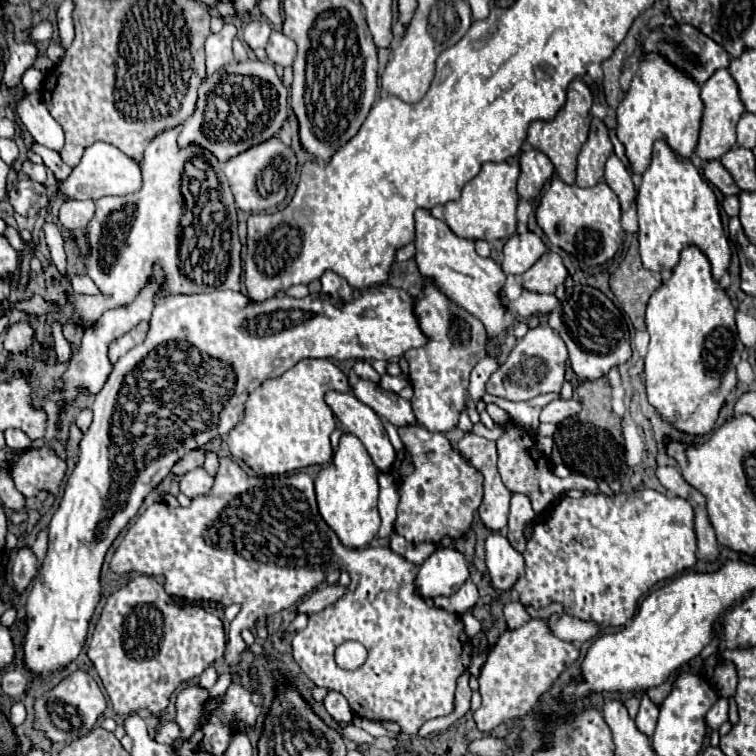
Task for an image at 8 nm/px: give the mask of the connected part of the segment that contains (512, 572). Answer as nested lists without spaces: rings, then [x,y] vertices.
[[[491,532],[487,536],[485,550],[487,550],[487,570],[493,586],[499,590],[509,590],[525,570],[523,556],[515,552],[509,540],[499,532]]]

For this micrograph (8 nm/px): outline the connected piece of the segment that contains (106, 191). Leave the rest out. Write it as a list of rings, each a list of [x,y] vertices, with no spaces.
[[[95,142],[91,148],[85,148],[81,162],[71,170],[67,180],[59,180],[59,194],[71,200],[97,200],[103,196],[121,196],[131,194],[141,188],[139,166],[125,156],[119,148],[107,142]]]

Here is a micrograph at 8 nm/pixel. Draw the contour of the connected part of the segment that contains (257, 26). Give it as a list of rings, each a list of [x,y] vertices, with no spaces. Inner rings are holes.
[[[255,20],[245,26],[243,38],[249,44],[249,48],[255,50],[255,48],[263,48],[267,44],[269,34],[271,34],[271,26],[265,20]]]

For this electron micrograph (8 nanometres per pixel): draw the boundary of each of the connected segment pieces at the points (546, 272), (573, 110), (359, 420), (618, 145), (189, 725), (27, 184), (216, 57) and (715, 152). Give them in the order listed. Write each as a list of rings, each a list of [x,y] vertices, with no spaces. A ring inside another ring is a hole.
[[[547,252],[523,274],[523,288],[541,294],[553,294],[563,286],[568,275],[561,256]]]
[[[575,78],[569,84],[569,90],[567,90],[567,102],[557,112],[557,116],[553,120],[535,120],[535,122],[531,122],[529,132],[527,132],[527,142],[533,148],[537,148],[537,150],[541,150],[543,154],[549,156],[549,160],[555,166],[557,176],[567,184],[575,182],[577,156],[579,156],[579,150],[581,150],[583,142],[587,140],[589,124],[591,124],[591,118],[593,118],[591,116],[591,102],[593,102],[593,96],[591,96],[589,86],[581,78]]]
[[[331,390],[325,394],[325,402],[347,428],[347,432],[355,434],[363,442],[375,466],[383,472],[389,470],[395,460],[395,450],[389,442],[381,418],[349,392]]]
[[[610,129],[609,136],[614,146],[614,153],[618,156],[618,158],[620,158],[623,161],[624,165],[629,169],[630,163],[629,163],[628,158],[625,155],[625,147],[618,139],[616,135],[616,130]]]
[[[191,684],[177,694],[175,722],[181,726],[181,738],[173,744],[175,748],[181,748],[181,744],[193,734],[197,724],[203,720],[203,708],[201,706],[207,698],[209,698],[209,690],[199,686],[199,684]]]
[[[19,174],[19,178],[7,190],[7,200],[13,206],[13,210],[21,216],[37,214],[45,210],[49,204],[45,186],[23,174]]]
[[[225,24],[221,32],[211,34],[205,42],[205,52],[207,52],[207,76],[213,72],[221,70],[223,66],[233,62],[233,52],[231,52],[231,42],[237,34],[237,28],[233,24]]]
[[[717,70],[703,86],[701,86],[701,98],[705,104],[703,120],[701,120],[701,134],[697,144],[697,156],[701,160],[717,160],[725,152],[729,152],[735,146],[735,126],[745,112],[745,106],[739,96],[737,82],[727,70]]]

